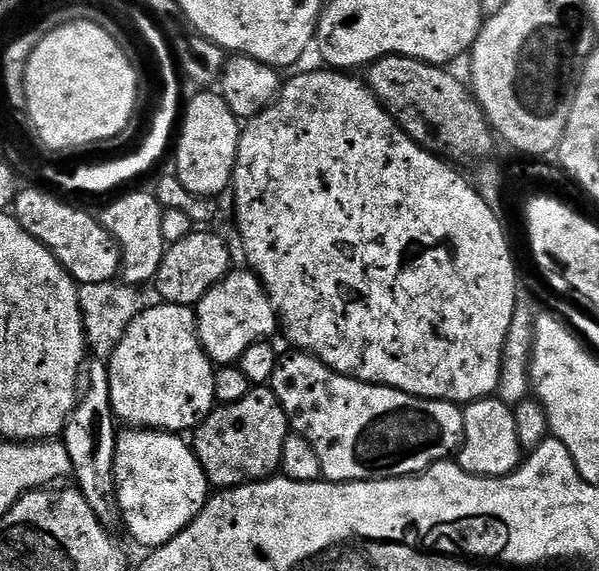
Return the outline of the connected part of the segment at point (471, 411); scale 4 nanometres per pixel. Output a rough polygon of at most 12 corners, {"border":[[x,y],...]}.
{"border":[[501,398],[465,404],[456,462],[498,479],[524,452]]}

